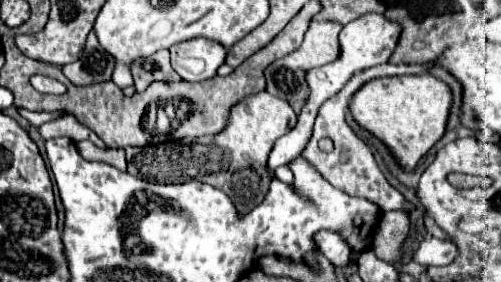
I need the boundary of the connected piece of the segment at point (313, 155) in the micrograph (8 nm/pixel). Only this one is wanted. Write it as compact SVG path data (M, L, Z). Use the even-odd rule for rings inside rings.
M383 63L383 65L377 65L377 67L371 67L371 69L365 69L365 71L359 71L337 95L333 95L329 101L325 101L321 105L321 111L317 113L317 119L315 119L315 125L313 125L313 135L309 137L303 153L299 157L307 159L315 169L317 173L327 179L333 187L341 189L349 195L357 195L357 197L363 197L363 199L369 199L371 203L377 203L377 207L381 207L381 211L393 211L393 209L401 209L401 207L409 207L407 199L385 179L383 171L379 169L377 161L373 159L373 153L371 149L353 133L353 129L347 125L345 121L345 115L349 113L347 111L347 103L351 99L351 95L363 85L367 83L369 79L375 79L375 77L389 77L389 75L407 75L407 73L425 73L429 67L433 67L431 63L427 65L391 65L391 63ZM323 137L329 137L333 141L333 151L325 153L319 149L319 139Z

